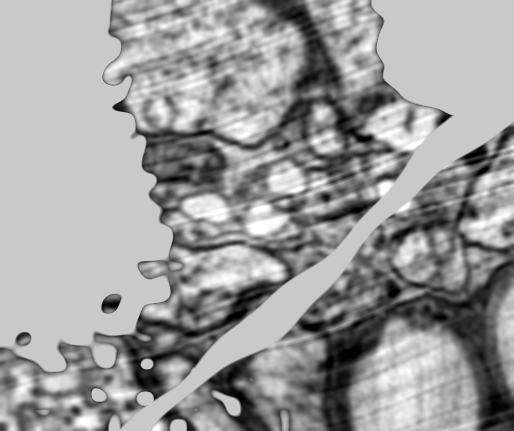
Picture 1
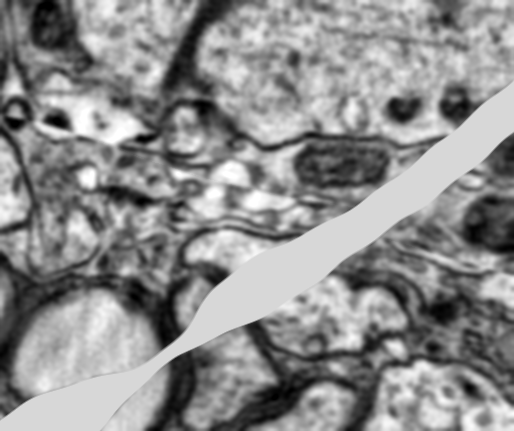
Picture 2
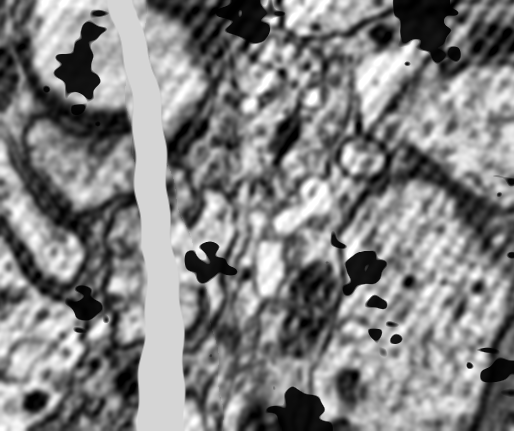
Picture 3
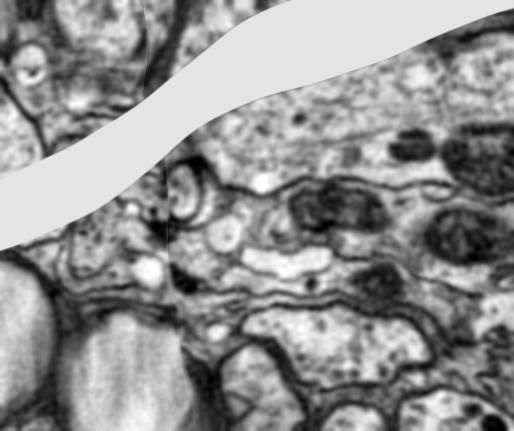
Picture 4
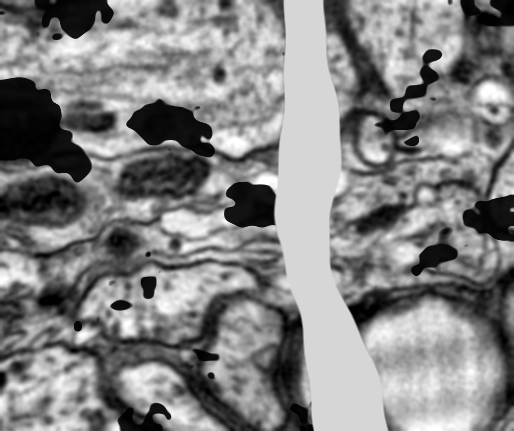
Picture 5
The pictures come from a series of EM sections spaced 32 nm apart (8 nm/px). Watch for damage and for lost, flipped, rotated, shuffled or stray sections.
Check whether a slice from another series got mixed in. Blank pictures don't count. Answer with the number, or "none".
none

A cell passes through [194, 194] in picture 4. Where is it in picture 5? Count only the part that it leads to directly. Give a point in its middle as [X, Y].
[375, 137]

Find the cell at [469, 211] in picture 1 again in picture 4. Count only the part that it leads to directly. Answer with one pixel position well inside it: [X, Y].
[6, 146]

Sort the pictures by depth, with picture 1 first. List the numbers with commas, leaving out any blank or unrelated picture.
1, 2, 3, 5, 4

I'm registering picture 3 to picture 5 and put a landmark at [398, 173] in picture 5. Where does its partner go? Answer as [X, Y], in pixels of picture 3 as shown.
[332, 128]

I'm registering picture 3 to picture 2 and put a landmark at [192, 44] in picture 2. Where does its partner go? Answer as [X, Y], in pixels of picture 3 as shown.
[437, 184]

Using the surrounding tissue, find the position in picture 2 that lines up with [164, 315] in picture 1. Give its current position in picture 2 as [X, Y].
[338, 345]

